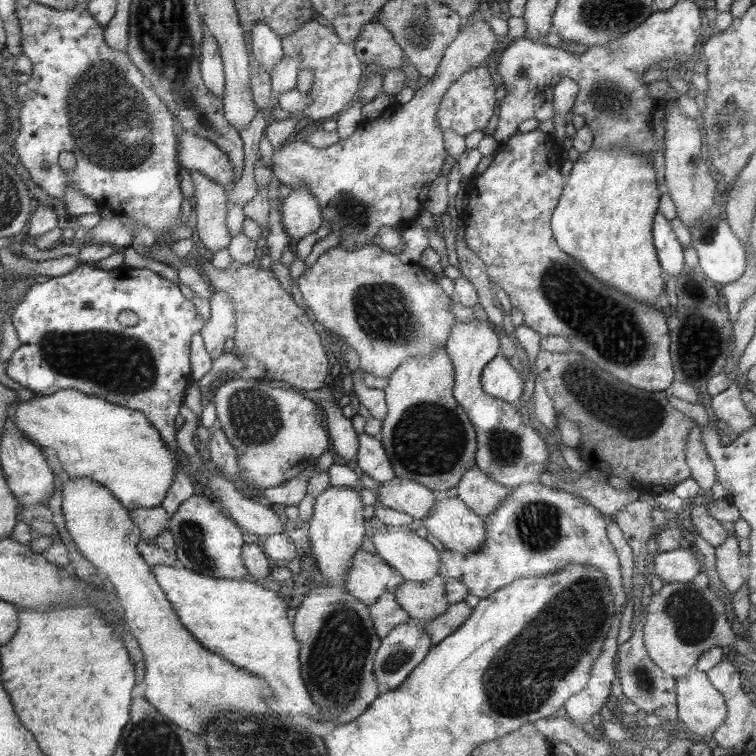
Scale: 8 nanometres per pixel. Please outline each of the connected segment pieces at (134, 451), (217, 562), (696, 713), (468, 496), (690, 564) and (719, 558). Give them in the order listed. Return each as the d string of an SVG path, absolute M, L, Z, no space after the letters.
M61 389L45 396L33 395L27 401L17 401L13 416L9 419L17 430L23 431L29 442L35 442L41 449L53 450L61 470L67 473L69 479L87 478L101 484L128 511L160 506L176 478L177 452L170 450L146 415L97 398L96 395L86 395L73 389Z
M193 496L183 501L168 522L167 529L174 538L173 553L178 565L213 578L242 579L247 573L241 557L243 538L239 528L217 514L207 497Z
M691 668L675 684L676 716L684 724L683 729L697 738L715 733L727 716L727 704L708 675Z
M477 466L465 471L455 490L456 498L481 518L489 517L509 494L505 487L485 475Z
M682 545L678 548L656 554L652 560L652 568L654 574L659 576L662 580L662 584L689 582L693 577L699 574L699 564L695 562L695 556L689 552L689 547L687 545Z
M730 533L725 538L725 541L714 548L716 558L715 570L719 580L724 584L724 588L732 594L745 584L745 571L740 559L740 551L737 547L738 540L739 538Z

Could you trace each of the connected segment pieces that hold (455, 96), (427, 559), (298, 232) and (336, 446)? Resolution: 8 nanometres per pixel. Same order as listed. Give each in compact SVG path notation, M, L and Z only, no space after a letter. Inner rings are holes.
M487 58L477 68L464 72L452 83L449 90L445 91L436 113L436 123L439 124L441 130L452 129L456 134L465 136L474 130L481 130L487 124L495 108L495 100L493 100L495 86L489 80L486 61Z
M383 526L373 531L372 541L379 555L404 580L425 582L440 570L440 554L427 540L409 532L409 526Z
M307 186L292 190L281 203L282 228L290 242L296 243L319 228L322 221L319 203Z
M280 380L267 381L267 385L269 387L293 389L305 398L317 400L328 418L327 430L332 441L330 449L339 456L339 459L344 461L350 461L355 458L358 448L358 436L353 431L353 427L351 427L350 419L343 417L341 410L336 406L336 399L332 395L333 388L323 386L317 390L303 390L303 388L291 386L288 382Z

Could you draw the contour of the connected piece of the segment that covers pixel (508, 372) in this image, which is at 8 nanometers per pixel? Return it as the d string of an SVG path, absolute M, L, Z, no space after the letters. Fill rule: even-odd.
M497 354L484 366L481 373L481 386L484 386L485 394L515 404L515 400L521 396L523 380L519 373L507 364L505 357Z

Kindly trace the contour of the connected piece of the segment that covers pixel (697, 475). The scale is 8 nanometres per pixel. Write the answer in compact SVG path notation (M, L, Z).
M693 420L692 428L688 430L685 463L691 468L691 478L703 494L709 494L712 485L716 482L713 464L709 460L703 443L701 431Z

